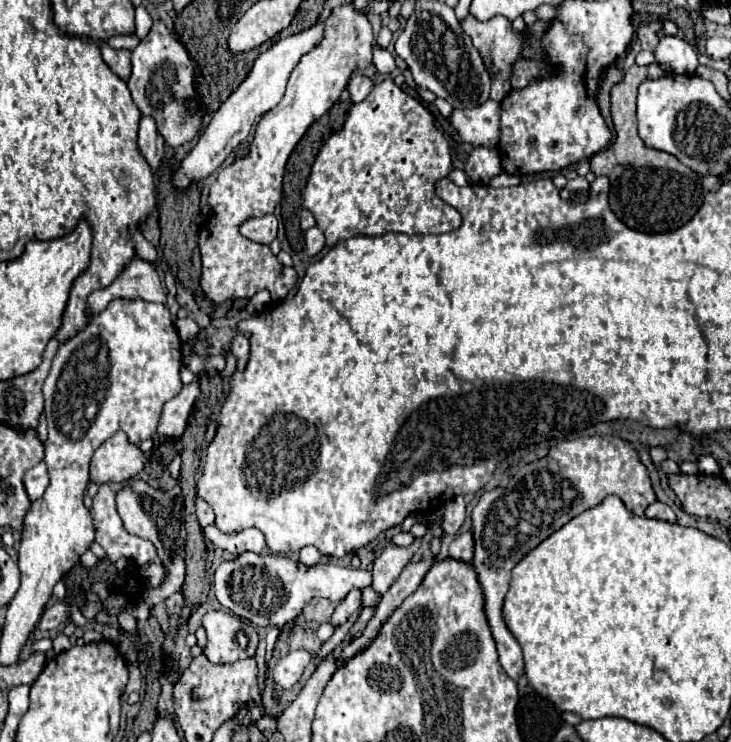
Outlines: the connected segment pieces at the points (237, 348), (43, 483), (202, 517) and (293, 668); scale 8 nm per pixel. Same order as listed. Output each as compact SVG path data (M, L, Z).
M237 333L235 339L233 339L233 345L231 345L231 353L237 359L237 369L243 371L245 365L247 365L247 361L249 361L249 339L245 335Z
M43 461L25 473L25 489L27 489L31 501L39 499L45 493L47 485L49 485L49 475L47 475L47 467Z
M197 496L195 500L195 508L197 520L202 528L213 523L215 515L213 515L213 511L211 511L211 505L209 505L207 501L203 501L201 497Z
M304 649L297 650L290 653L283 659L279 659L275 665L273 665L273 671L271 671L271 677L273 681L283 687L283 689L293 689L295 683L301 679L305 667L309 665L311 661L311 654Z

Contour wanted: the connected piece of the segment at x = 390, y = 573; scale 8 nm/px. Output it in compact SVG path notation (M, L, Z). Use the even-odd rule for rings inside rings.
M415 539L415 543L411 547L397 547L393 543L387 543L385 551L375 559L371 575L373 575L373 583L371 587L375 589L375 593L381 597L391 583L399 577L399 573L403 571L403 567L411 561L413 553L419 549L421 539Z

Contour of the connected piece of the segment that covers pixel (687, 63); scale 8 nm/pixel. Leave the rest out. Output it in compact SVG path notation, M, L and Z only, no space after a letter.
M663 35L653 49L655 61L663 67L667 73L695 73L699 61L695 49L677 35Z

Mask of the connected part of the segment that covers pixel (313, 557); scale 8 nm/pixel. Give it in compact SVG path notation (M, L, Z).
M303 547L301 553L299 553L299 561L305 567L313 567L313 565L317 565L321 561L321 553L315 547Z

